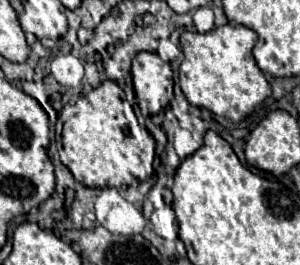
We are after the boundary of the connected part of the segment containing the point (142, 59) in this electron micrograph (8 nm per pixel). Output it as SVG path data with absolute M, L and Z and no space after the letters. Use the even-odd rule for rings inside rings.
M140 52L132 62L138 106L144 116L158 114L174 98L174 74L168 62L154 52Z

